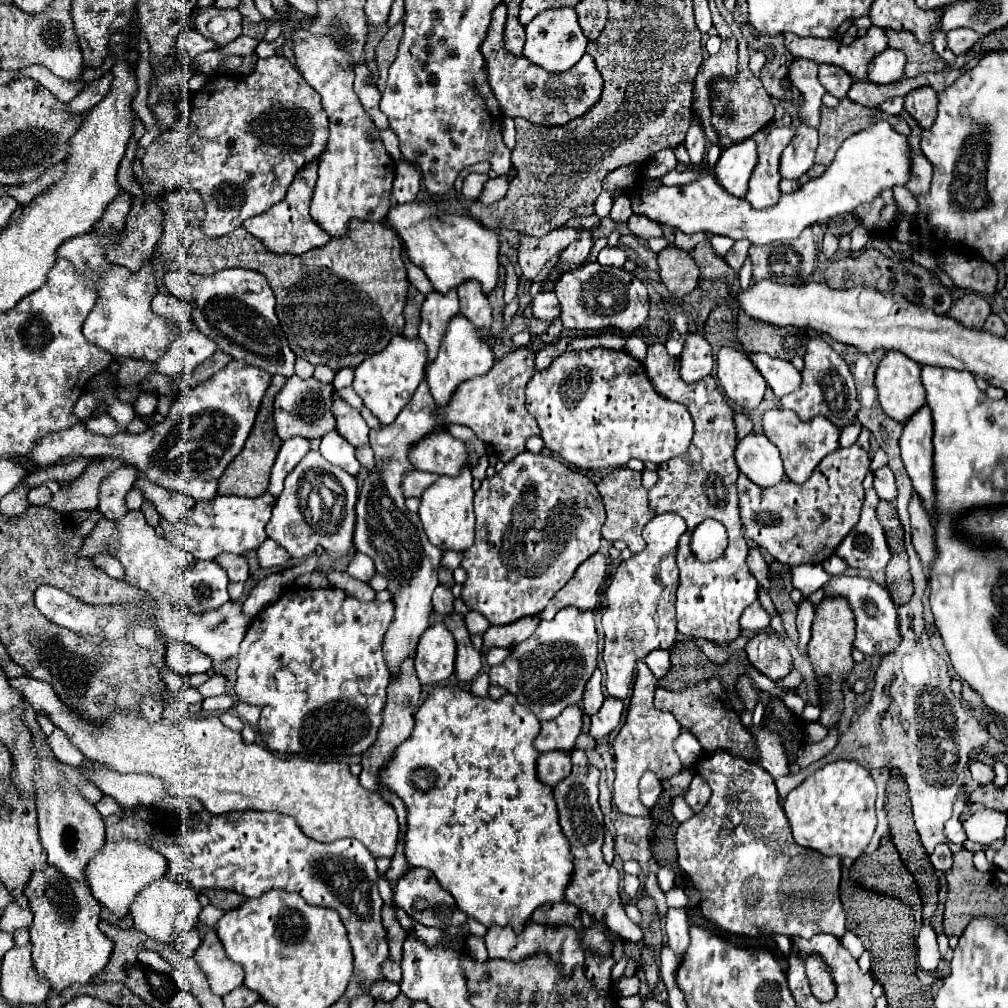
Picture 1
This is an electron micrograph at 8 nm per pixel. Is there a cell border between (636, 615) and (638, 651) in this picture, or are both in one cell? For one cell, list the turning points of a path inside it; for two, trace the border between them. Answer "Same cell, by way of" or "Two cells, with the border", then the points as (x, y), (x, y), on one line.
Same cell, by way of (637, 633)

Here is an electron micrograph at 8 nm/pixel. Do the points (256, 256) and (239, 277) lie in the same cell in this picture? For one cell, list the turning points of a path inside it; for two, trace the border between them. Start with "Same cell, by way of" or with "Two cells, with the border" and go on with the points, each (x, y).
Two cells, with the border (186, 269), (202, 276), (211, 276), (220, 270), (235, 267), (261, 272), (266, 276), (270, 288), (274, 291), (277, 317)

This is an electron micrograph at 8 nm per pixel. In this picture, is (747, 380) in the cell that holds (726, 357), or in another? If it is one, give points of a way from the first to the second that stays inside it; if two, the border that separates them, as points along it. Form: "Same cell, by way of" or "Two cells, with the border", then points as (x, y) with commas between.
Same cell, by way of (734, 372)

